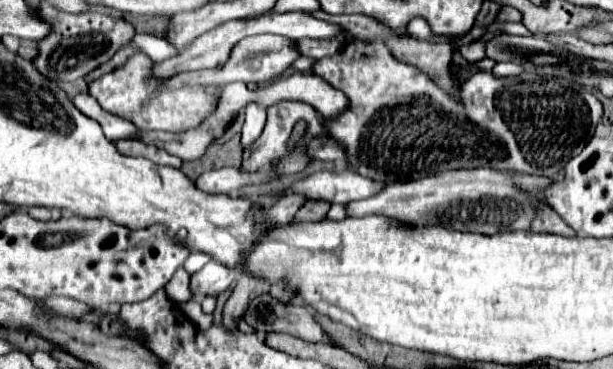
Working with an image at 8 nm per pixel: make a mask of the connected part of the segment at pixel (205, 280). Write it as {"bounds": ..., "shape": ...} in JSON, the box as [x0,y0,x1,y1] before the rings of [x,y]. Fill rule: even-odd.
{"bounds":[190,261,242,299],"shape":[[[210,261],[196,273],[196,277],[190,275],[190,291],[196,299],[210,297],[210,295],[220,295],[224,289],[230,287],[232,281],[242,275],[242,263],[238,261],[236,267],[224,267],[218,261]]]}

